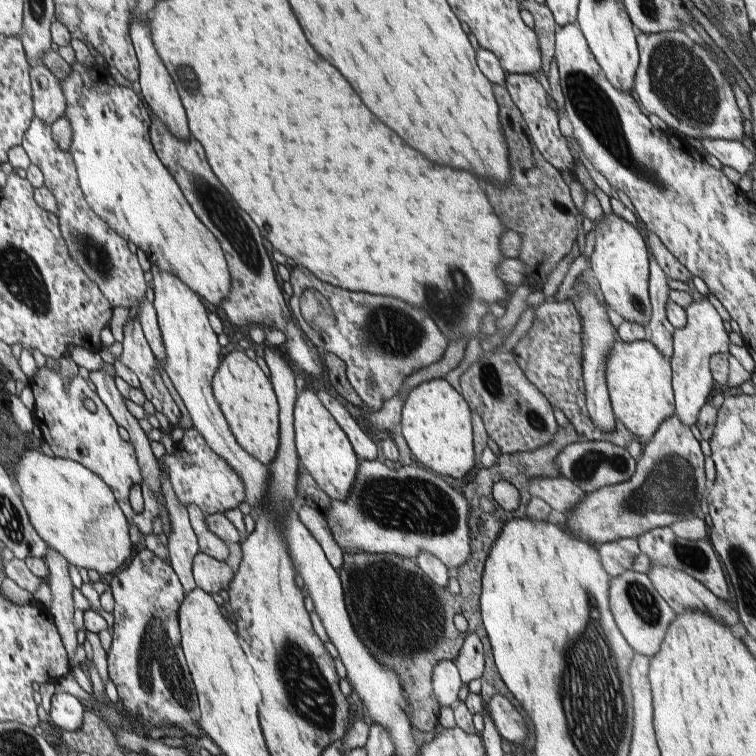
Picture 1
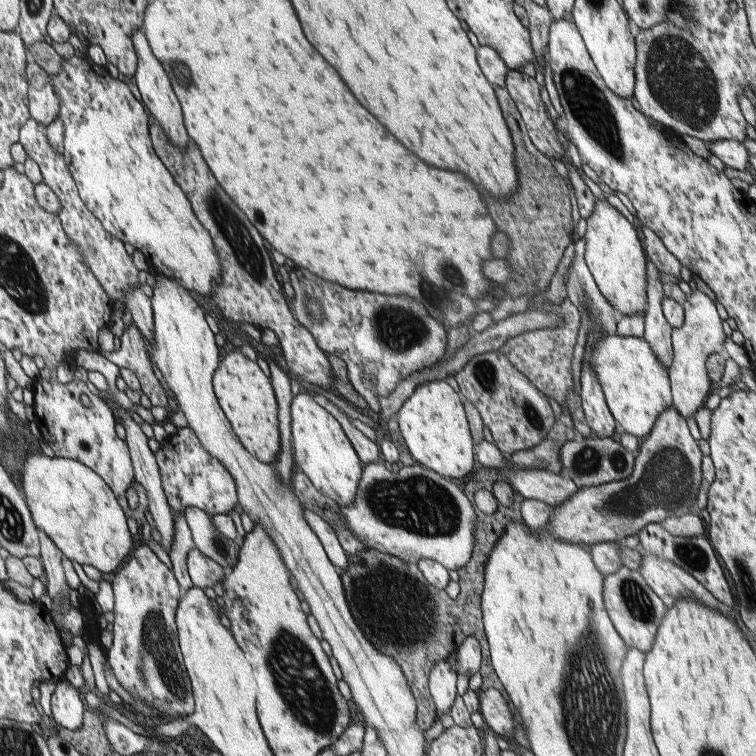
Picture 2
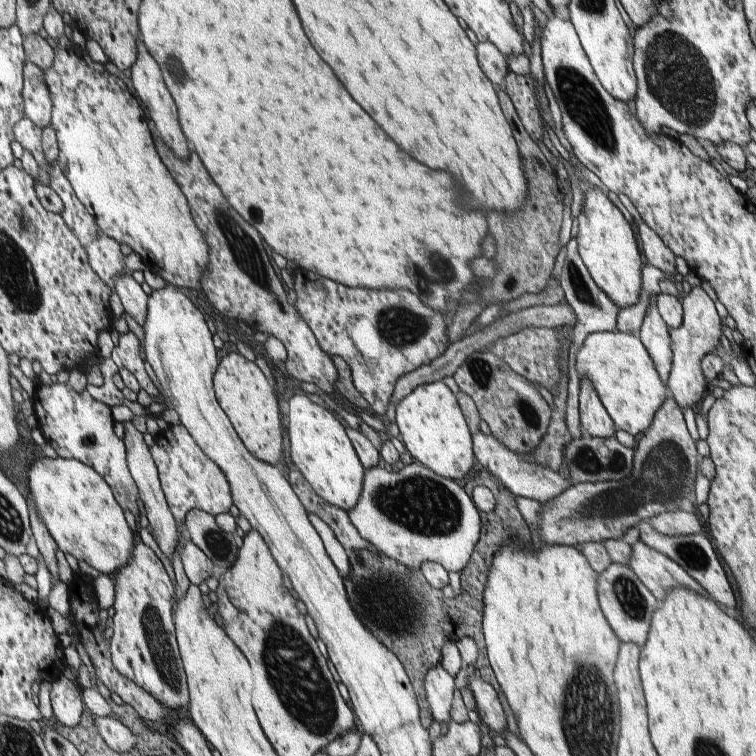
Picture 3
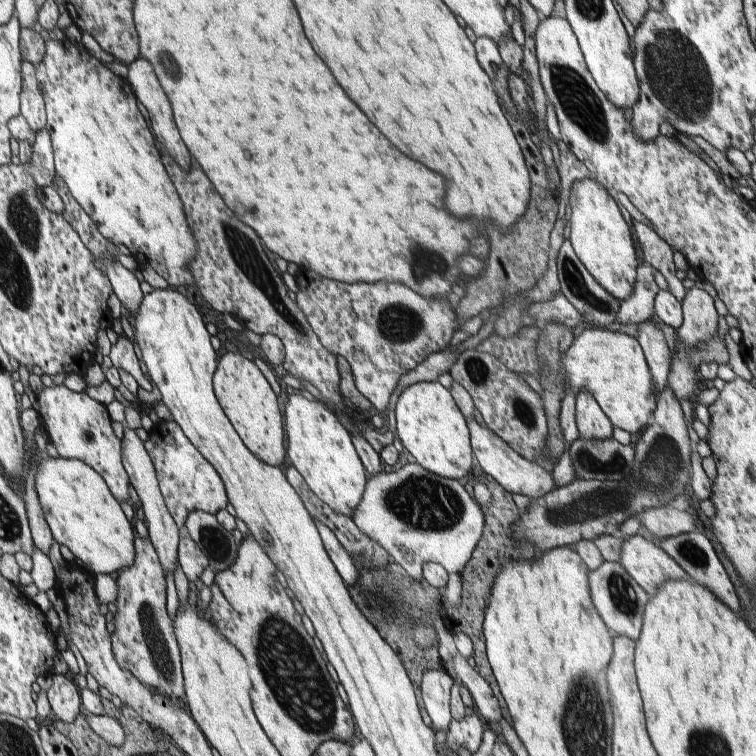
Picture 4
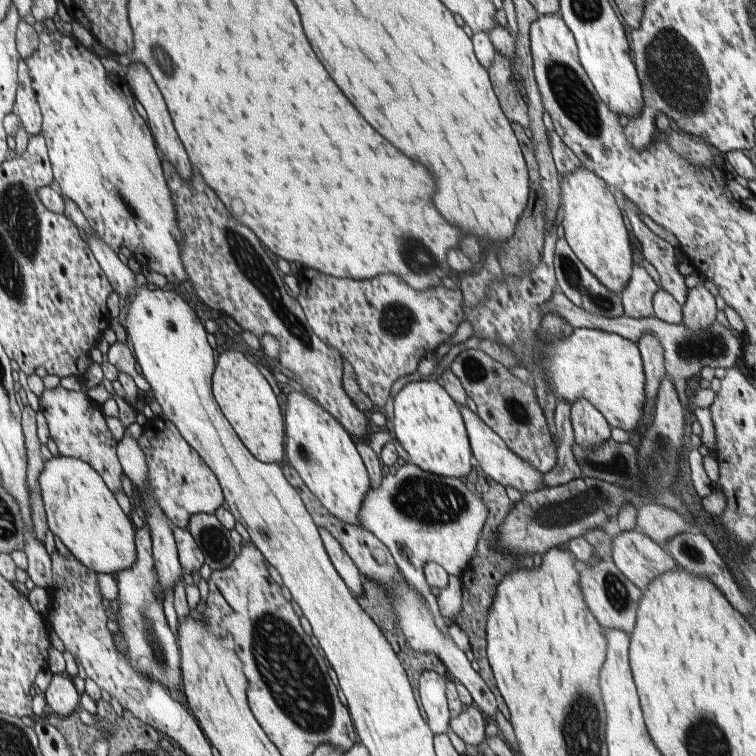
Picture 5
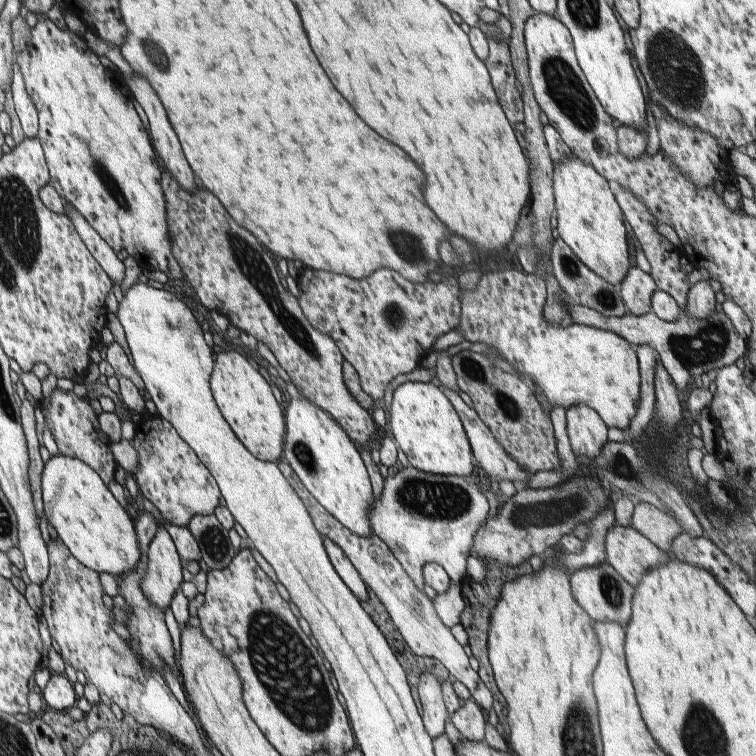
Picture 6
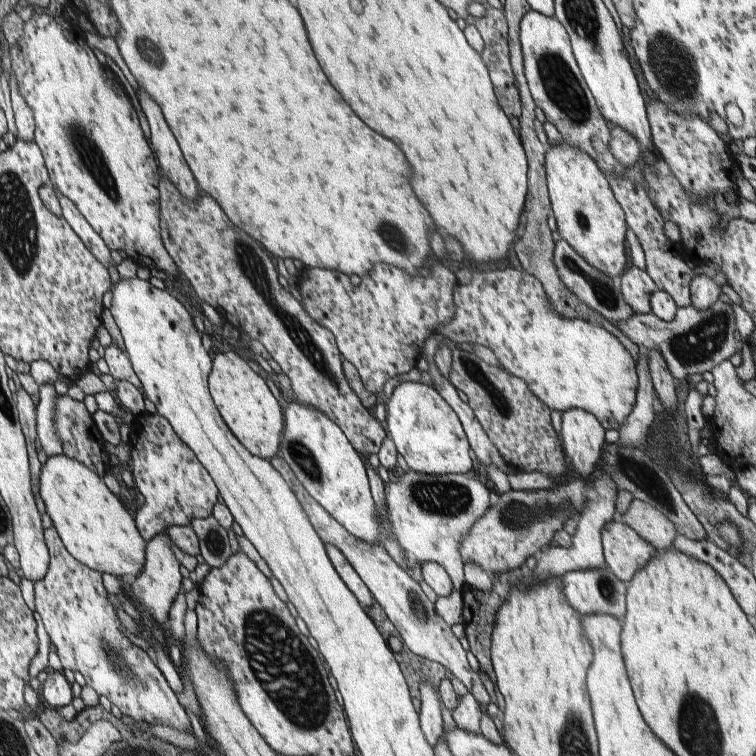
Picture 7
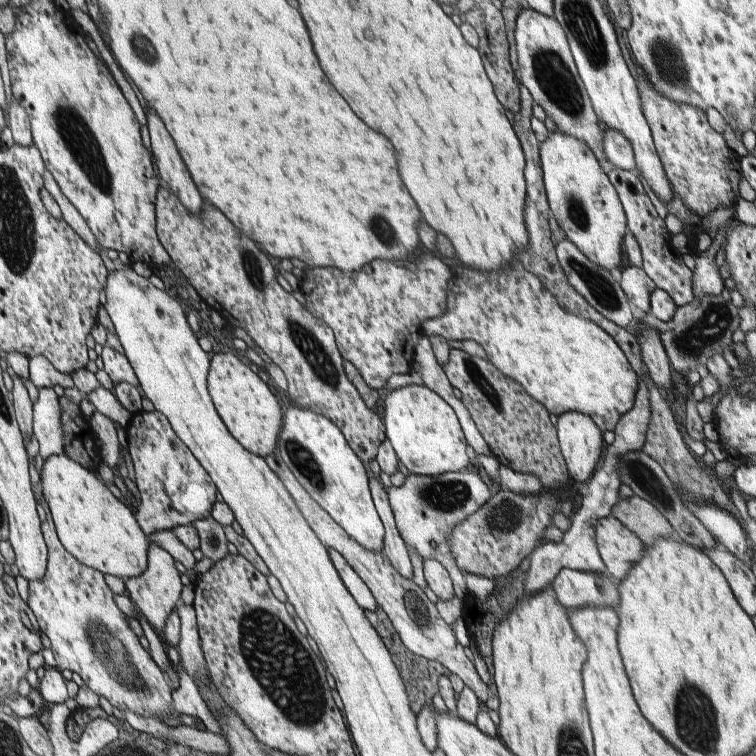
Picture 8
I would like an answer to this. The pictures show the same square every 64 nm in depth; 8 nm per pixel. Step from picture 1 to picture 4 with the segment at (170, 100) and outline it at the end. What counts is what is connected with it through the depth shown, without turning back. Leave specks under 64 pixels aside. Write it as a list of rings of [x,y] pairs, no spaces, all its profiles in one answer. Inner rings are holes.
[[[140,55],[137,60],[134,60],[134,63],[131,63],[127,67],[128,75],[126,79],[130,82],[130,85],[133,86],[138,101],[141,102],[148,111],[148,118],[150,118],[152,122],[154,136],[158,138],[158,144],[162,144],[163,150],[168,152],[182,169],[190,170],[192,158],[190,158],[188,146],[185,142],[182,142],[182,138],[180,138],[180,134],[178,134],[178,128],[176,128],[174,118],[172,118],[170,102],[168,102],[168,98],[166,98],[160,82],[158,82],[157,74],[154,74],[153,65]]]

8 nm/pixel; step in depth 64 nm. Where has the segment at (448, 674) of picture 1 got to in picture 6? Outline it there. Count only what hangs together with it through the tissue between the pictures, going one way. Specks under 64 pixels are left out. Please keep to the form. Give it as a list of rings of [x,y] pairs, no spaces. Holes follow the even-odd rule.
[[[425,670],[420,677],[418,693],[422,702],[422,717],[425,718],[425,728],[432,738],[445,733],[446,720],[450,717],[442,698],[442,683],[431,670]]]

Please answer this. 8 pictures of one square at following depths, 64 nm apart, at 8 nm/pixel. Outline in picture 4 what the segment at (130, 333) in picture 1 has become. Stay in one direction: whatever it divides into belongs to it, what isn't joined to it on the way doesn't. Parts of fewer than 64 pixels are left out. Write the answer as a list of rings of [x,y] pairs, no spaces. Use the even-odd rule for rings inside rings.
[[[125,336],[120,338],[116,344],[112,345],[110,351],[110,360],[114,367],[132,374],[138,386],[150,392],[154,388],[153,384],[148,380],[148,376],[142,372],[142,364],[140,358],[136,356],[134,344]]]

